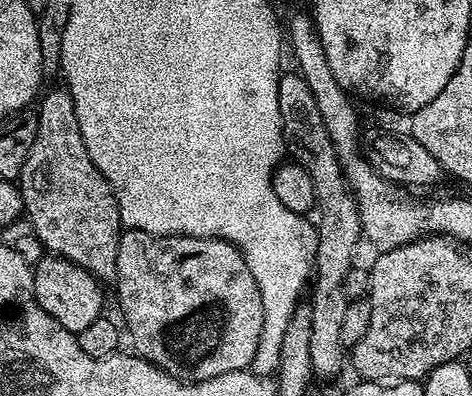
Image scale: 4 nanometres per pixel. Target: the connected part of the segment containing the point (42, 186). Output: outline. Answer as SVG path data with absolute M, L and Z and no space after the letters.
M57 85L55 89L48 89L42 94L37 107L37 131L35 142L31 145L31 153L27 153L27 165L23 165L23 173L19 180L19 190L21 193L21 201L23 204L24 214L29 215L29 223L33 226L33 231L37 234L39 242L45 246L44 250L51 255L58 255L67 261L71 261L75 265L79 265L83 269L87 269L102 284L112 284L117 278L117 254L119 253L119 241L121 240L121 218L119 217L119 205L115 201L115 193L111 189L109 182L103 177L103 173L99 173L99 169L95 169L95 161L91 161L91 157L87 153L87 147L83 143L83 137L79 130L78 118L75 116L74 99L71 97L68 88Z

